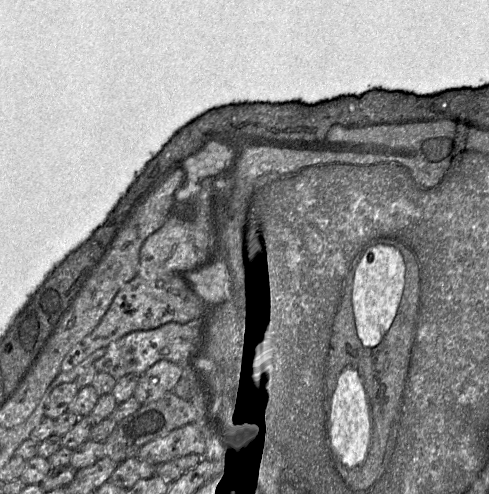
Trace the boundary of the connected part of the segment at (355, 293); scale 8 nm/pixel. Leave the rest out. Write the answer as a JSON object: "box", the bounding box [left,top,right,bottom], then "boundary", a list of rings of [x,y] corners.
{"box":[351,244,406,349],"boundary":[[[374,244],[365,250],[361,254],[361,260],[358,264],[355,263],[351,270],[355,270],[352,289],[352,310],[359,340],[365,348],[372,349],[380,344],[397,315],[405,286],[406,267],[401,253],[391,245]]]}

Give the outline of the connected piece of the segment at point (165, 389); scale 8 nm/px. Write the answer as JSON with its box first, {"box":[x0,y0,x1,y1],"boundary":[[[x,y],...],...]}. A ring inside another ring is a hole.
{"box":[133,360,183,404],"boundary":[[[159,360],[140,375],[133,396],[147,404],[171,392],[179,381],[183,367],[169,360]]]}

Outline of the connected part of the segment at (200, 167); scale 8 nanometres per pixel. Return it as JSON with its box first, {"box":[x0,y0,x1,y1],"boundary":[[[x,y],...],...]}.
{"box":[185,142,232,182],"boundary":[[[210,142],[200,153],[185,162],[186,175],[197,176],[201,182],[205,178],[227,174],[231,158],[232,152],[227,145]]]}

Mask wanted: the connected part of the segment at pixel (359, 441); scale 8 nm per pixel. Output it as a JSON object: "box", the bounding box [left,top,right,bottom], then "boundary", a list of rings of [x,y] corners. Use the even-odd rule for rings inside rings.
{"box":[327,369,371,469],"boundary":[[[345,369],[331,395],[327,412],[327,432],[335,460],[347,469],[359,467],[366,459],[371,441],[371,413],[368,398],[358,371]]]}

